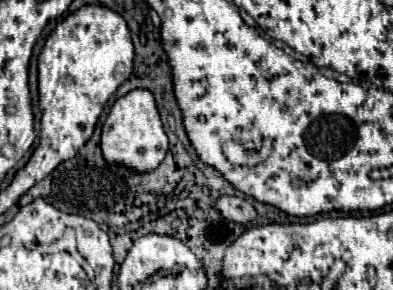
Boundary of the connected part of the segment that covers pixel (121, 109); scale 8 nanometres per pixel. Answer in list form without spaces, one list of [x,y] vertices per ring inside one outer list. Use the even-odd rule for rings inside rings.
[[[134,89],[112,105],[102,125],[100,149],[102,149],[104,159],[108,159],[108,163],[120,163],[128,167],[130,171],[148,173],[148,171],[154,171],[162,163],[168,151],[168,137],[164,133],[164,127],[162,127],[162,121],[160,121],[160,115],[158,115],[158,109],[150,91]]]

